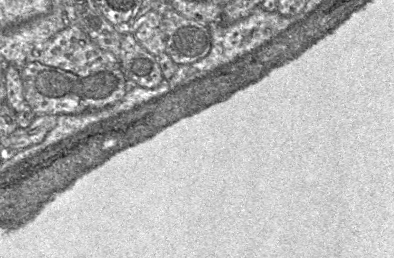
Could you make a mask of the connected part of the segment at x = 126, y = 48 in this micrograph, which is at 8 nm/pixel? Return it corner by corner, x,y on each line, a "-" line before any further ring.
133,30
122,34
119,64
131,86
155,88
164,80
156,57
138,43

